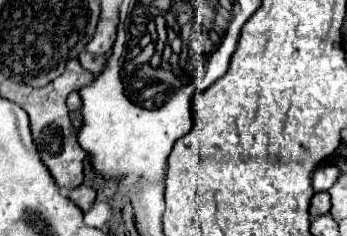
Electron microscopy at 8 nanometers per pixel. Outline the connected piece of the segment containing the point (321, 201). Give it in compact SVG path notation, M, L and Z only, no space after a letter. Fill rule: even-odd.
M327 191L315 193L315 195L313 195L313 199L311 199L311 209L309 209L311 217L315 219L315 217L319 217L319 215L325 215L325 213L329 213L329 209L331 209L329 193L327 193Z

